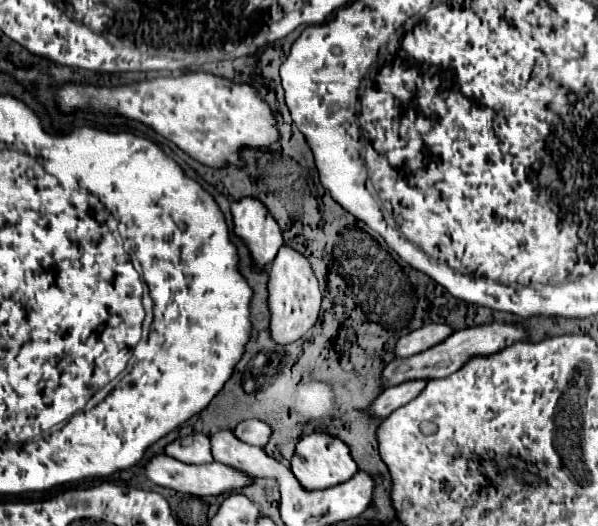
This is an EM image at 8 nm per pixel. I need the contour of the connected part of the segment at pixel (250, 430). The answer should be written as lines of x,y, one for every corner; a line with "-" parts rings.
243,420
233,428
233,434
237,434
241,442
253,446
265,446
271,436
271,428
261,420

